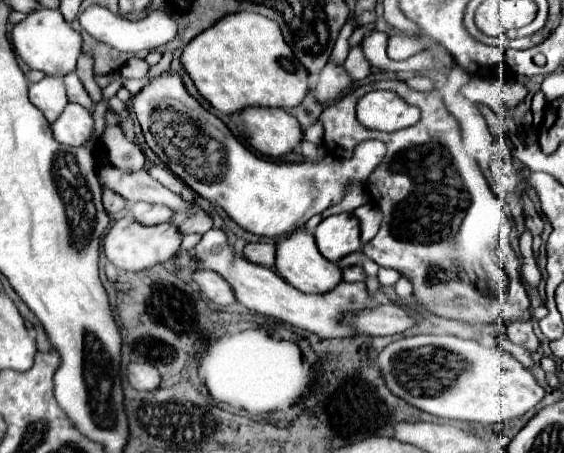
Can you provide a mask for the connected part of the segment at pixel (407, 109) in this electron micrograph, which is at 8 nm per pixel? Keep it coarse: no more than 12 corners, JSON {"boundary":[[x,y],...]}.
{"boundary":[[393,91],[358,101],[368,129],[390,133],[414,125],[422,111]]}

